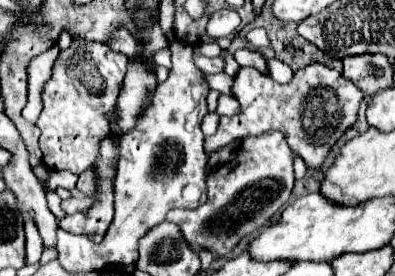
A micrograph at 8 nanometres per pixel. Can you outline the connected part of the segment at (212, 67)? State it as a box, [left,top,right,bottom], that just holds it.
[194,55,224,75]

